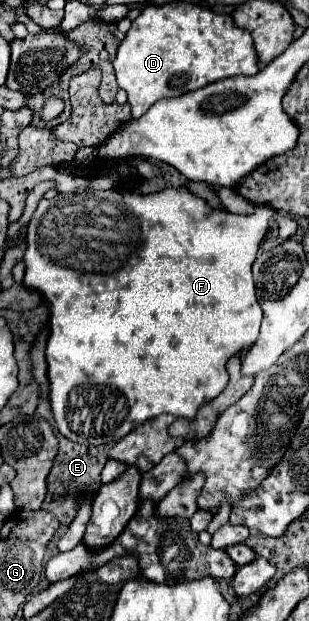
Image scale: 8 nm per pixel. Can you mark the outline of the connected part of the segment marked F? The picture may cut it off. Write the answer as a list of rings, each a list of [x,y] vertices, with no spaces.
[[[77,189],[73,193],[57,193],[53,199],[41,199],[29,225],[27,225],[27,249],[23,255],[25,277],[23,285],[29,291],[37,291],[49,303],[49,339],[45,347],[47,379],[49,379],[49,405],[57,429],[61,435],[83,445],[117,443],[133,427],[145,423],[163,413],[175,417],[193,419],[199,405],[215,399],[229,383],[225,363],[235,353],[245,353],[259,337],[261,307],[255,297],[255,281],[251,265],[259,251],[259,245],[269,229],[273,209],[255,207],[255,215],[233,215],[225,209],[213,209],[201,197],[185,189],[163,189],[151,195],[137,195],[127,191],[95,191]]]

